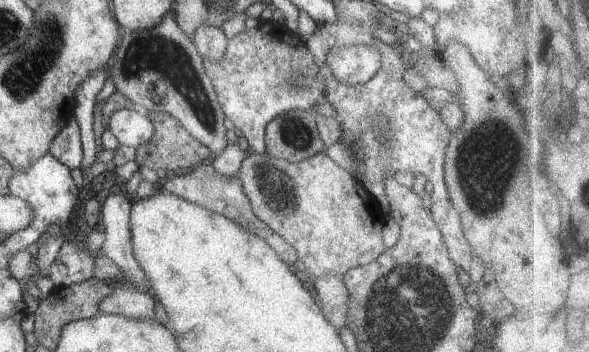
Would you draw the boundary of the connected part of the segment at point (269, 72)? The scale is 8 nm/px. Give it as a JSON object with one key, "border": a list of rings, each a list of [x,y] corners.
{"border":[[[261,21],[255,28],[246,28],[228,40],[226,51],[220,61],[203,59],[203,62],[205,72],[215,87],[221,110],[248,139],[249,152],[265,153],[265,129],[277,115],[295,109],[312,111],[313,105],[327,102],[323,95],[322,73],[319,72],[312,54],[306,49],[302,37],[292,34],[286,27],[274,21]]]}

